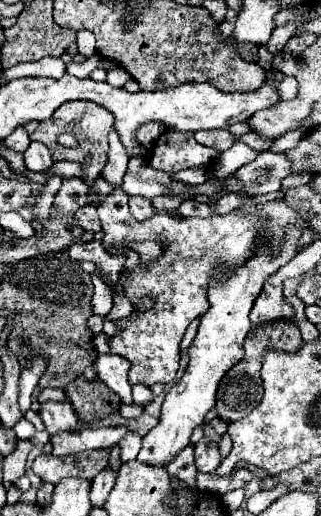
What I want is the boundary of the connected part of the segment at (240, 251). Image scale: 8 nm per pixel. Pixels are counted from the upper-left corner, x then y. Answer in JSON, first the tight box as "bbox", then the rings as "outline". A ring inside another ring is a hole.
{"bbox":[97,188,305,386],"outline":[[[121,188],[113,190],[99,206],[97,214],[103,226],[103,240],[101,244],[105,250],[111,246],[119,246],[125,252],[131,252],[127,242],[145,242],[155,240],[161,246],[161,254],[151,260],[149,264],[139,262],[133,272],[127,272],[123,266],[119,274],[119,282],[127,300],[133,304],[133,312],[123,320],[113,320],[115,326],[121,328],[111,342],[109,352],[121,354],[131,362],[129,382],[131,384],[147,384],[153,386],[155,382],[167,384],[173,382],[179,370],[179,342],[191,324],[191,320],[205,314],[209,308],[207,302],[207,282],[209,276],[215,272],[219,264],[239,266],[243,264],[251,252],[257,248],[259,236],[269,236],[273,244],[279,244],[283,236],[283,228],[289,222],[297,222],[297,226],[305,224],[289,210],[289,206],[281,202],[265,202],[257,206],[243,206],[241,214],[227,214],[227,216],[209,216],[209,218],[169,218],[163,214],[155,214],[151,220],[139,222],[131,216],[127,206],[127,196]],[[265,216],[271,220],[271,228],[261,228],[255,218]],[[151,298],[153,308],[141,310],[139,300]]]}

